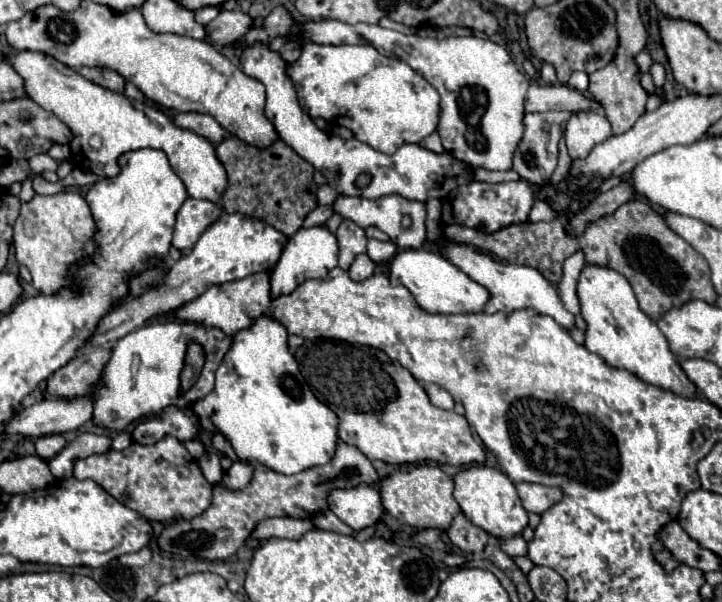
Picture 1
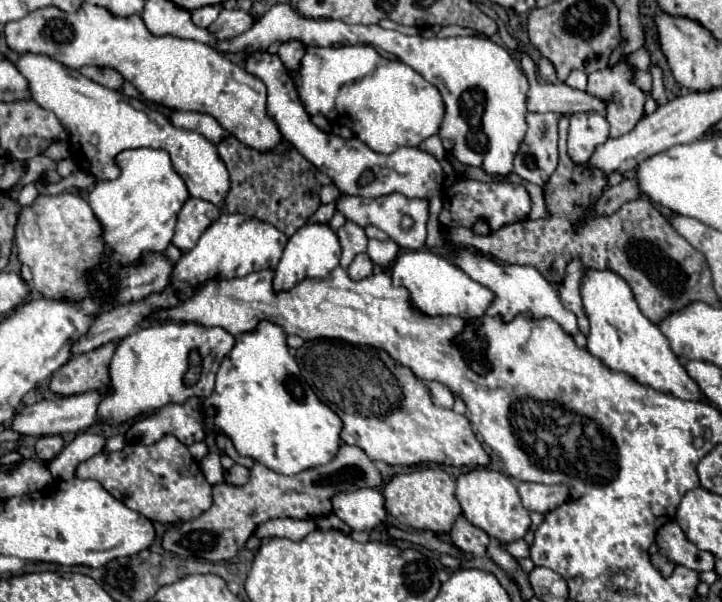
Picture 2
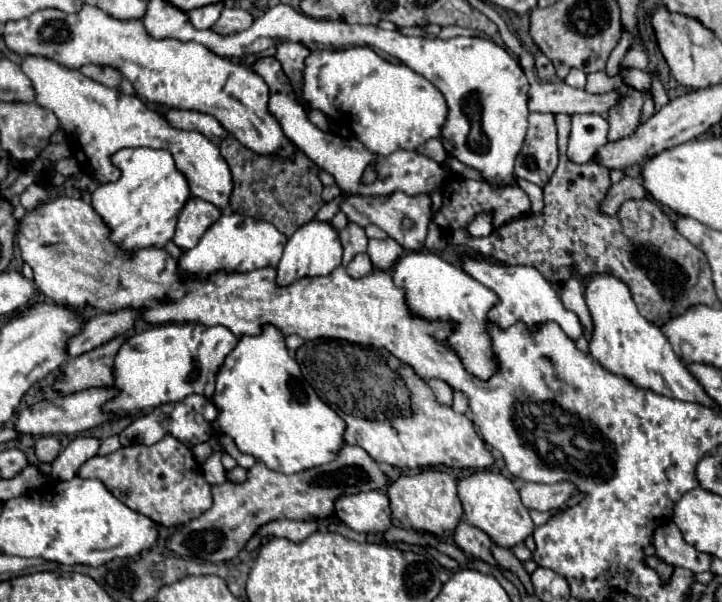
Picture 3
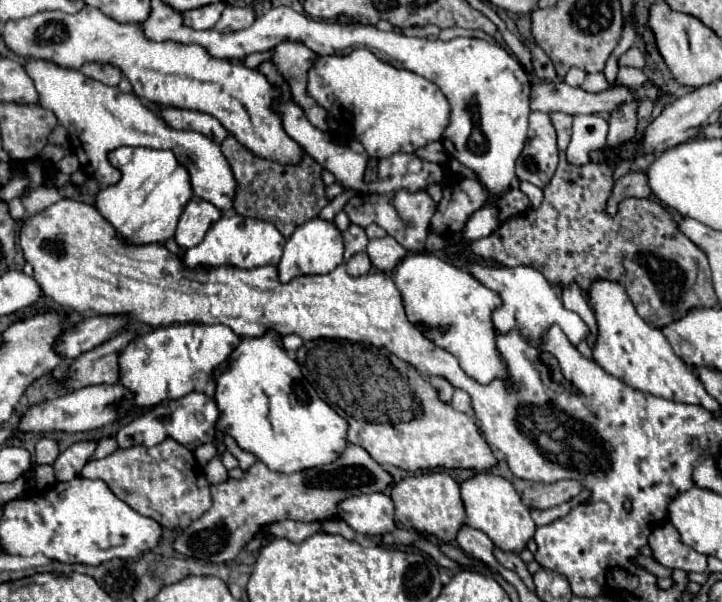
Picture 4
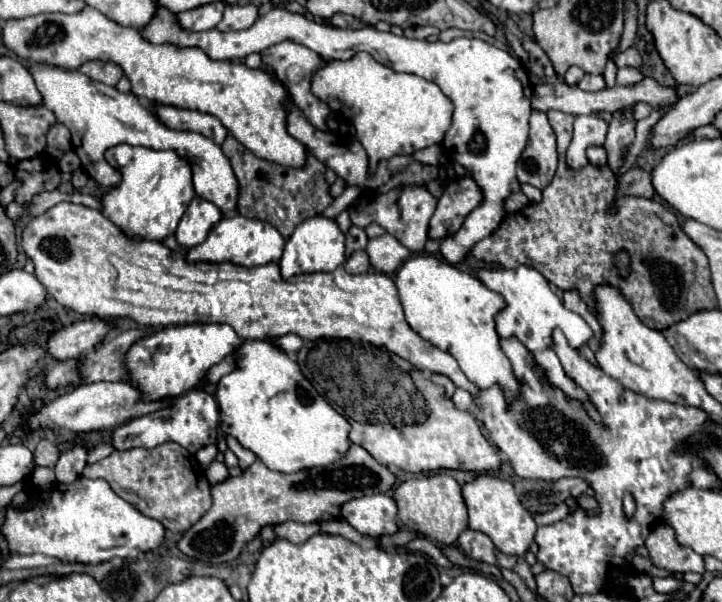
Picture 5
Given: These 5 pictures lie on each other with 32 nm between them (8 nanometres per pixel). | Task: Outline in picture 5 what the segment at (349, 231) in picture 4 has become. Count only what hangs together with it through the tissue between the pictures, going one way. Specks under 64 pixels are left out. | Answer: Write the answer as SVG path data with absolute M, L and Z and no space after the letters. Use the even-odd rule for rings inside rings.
M350 226L350 230L344 236L346 236L346 258L350 258L358 250L364 250L368 244L366 232L358 226Z

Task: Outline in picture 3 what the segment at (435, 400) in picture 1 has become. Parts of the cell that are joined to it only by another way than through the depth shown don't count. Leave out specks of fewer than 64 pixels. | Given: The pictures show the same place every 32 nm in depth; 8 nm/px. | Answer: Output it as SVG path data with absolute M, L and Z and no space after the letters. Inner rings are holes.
M428 380L428 386L434 390L438 404L452 406L452 388L448 384L444 384L442 380Z

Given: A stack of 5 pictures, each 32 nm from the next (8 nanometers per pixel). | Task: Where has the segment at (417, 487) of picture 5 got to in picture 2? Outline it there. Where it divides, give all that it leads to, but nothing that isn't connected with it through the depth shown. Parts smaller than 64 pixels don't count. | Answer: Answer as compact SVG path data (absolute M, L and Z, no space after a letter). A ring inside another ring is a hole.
M422 466L408 474L396 474L390 482L384 484L386 510L404 526L434 530L436 534L448 534L456 516L462 514L462 508L454 496L454 478L450 478L438 466Z

